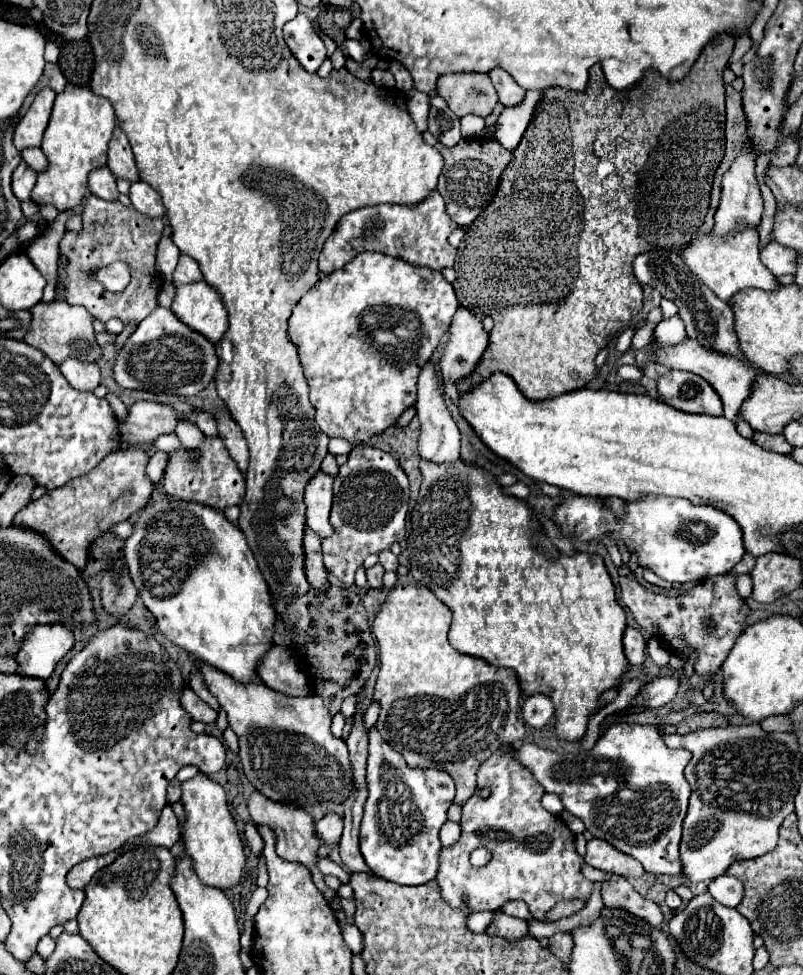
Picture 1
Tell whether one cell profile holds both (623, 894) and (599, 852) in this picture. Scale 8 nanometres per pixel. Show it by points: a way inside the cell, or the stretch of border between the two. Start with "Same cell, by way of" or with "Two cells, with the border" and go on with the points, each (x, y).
Two cells, with the border (584, 862), (589, 864), (589, 866), (596, 868), (597, 870), (602, 870), (604, 873), (613, 873), (614, 875), (619, 875), (627, 879)

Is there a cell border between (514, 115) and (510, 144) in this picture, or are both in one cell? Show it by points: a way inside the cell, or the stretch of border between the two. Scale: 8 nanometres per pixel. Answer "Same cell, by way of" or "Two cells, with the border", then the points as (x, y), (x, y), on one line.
Same cell, by way of (517, 130)

